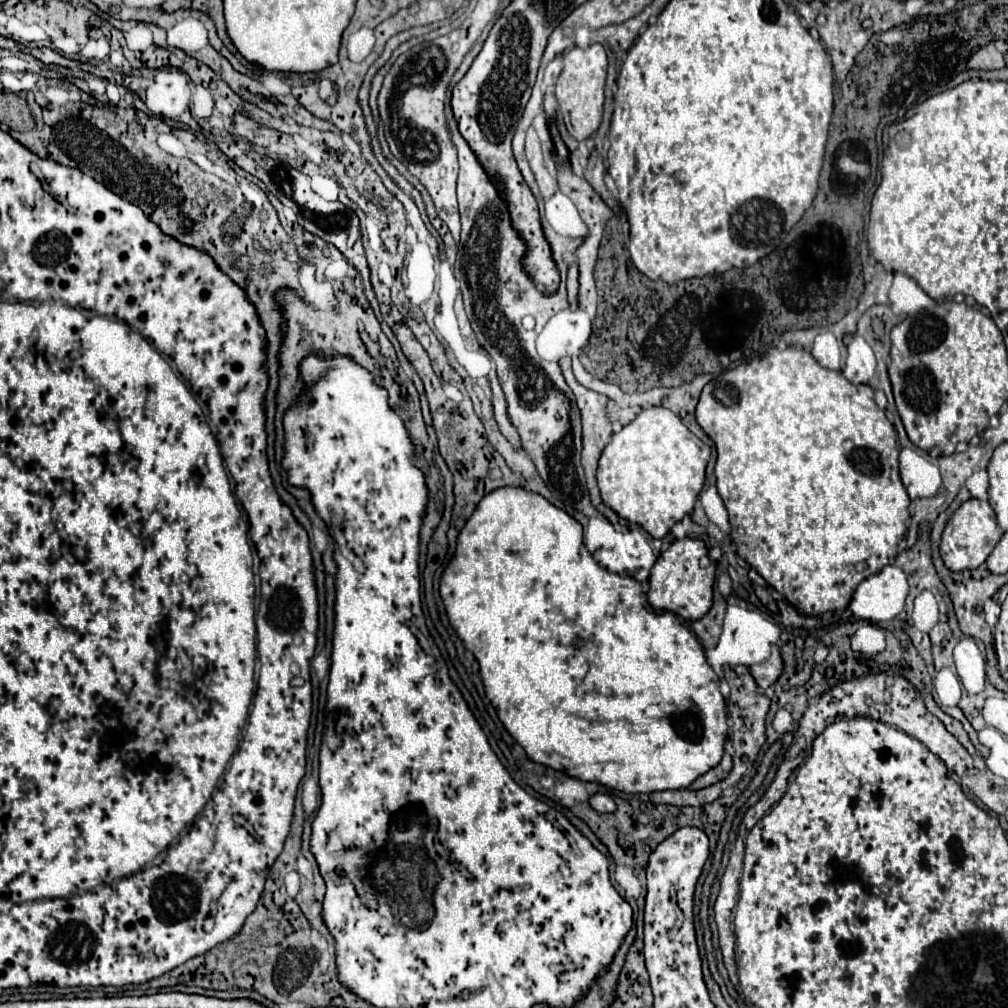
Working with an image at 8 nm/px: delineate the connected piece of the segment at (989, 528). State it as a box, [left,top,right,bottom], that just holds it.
[940,499,1004,571]

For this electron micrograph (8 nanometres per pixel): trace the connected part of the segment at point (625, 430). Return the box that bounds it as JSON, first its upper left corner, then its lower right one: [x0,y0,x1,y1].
[598,407,710,539]

